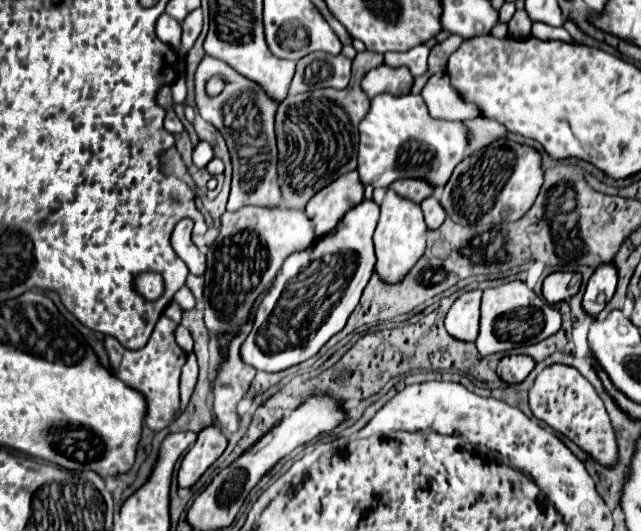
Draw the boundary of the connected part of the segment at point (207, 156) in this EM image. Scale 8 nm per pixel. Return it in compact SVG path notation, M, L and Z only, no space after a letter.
M201 140L201 142L195 146L195 150L193 150L193 164L199 166L199 168L205 168L211 158L213 158L213 148L211 148L211 144L207 144L207 142Z

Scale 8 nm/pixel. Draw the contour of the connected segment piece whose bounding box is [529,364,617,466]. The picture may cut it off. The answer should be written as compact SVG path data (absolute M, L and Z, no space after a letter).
M551 364L541 370L529 390L529 408L535 418L547 422L553 430L571 438L599 464L613 466L617 462L615 432L605 412L605 406L595 388L581 372L577 372L577 368L565 364Z

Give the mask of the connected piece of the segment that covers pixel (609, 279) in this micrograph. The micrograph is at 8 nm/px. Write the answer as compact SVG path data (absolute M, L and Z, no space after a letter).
M613 262L601 264L589 278L587 292L583 296L583 308L589 316L597 316L611 300L617 286L617 268Z

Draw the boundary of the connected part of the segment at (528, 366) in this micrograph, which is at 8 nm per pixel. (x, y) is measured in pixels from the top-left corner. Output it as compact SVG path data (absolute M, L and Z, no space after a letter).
M513 354L513 356L501 358L501 362L497 366L497 374L503 382L517 384L527 378L527 374L533 370L533 366L535 366L535 360L531 356Z

